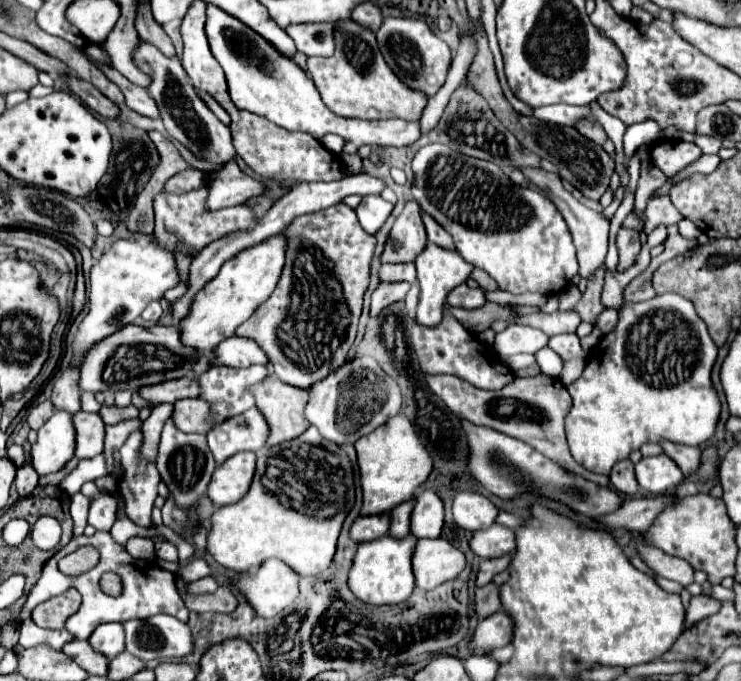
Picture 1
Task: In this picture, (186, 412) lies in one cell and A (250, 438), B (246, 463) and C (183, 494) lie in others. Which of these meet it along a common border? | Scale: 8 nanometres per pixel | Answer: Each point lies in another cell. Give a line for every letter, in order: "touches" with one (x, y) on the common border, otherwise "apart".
A: touches (209, 430)
B: apart
C: touches (183, 431)

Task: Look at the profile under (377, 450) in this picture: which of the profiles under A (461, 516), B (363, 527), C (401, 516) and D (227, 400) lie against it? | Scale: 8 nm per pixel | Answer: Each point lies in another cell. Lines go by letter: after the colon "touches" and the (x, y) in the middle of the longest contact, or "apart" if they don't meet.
A: apart
B: touches (375, 514)
C: touches (403, 502)
D: apart

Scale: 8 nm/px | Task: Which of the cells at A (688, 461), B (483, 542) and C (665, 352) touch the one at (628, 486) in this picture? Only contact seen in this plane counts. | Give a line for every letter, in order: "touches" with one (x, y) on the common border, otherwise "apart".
A: apart
B: apart
C: touches (617, 462)

